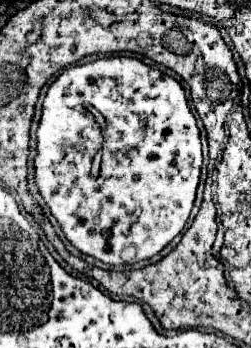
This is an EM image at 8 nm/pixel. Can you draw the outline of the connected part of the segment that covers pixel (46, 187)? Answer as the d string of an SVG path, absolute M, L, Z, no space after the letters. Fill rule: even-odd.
M108 57L108 59L98 59L86 65L74 65L68 67L66 71L62 71L62 75L50 85L44 105L42 105L42 119L36 131L36 157L34 157L34 183L40 191L40 195L44 197L50 213L56 217L56 221L60 223L66 239L84 255L90 255L106 265L132 265L144 259L154 257L156 253L160 253L186 225L194 199L196 199L196 189L198 189L198 181L200 181L200 165L202 165L202 147L200 147L200 131L196 125L194 115L190 113L188 101L186 101L186 93L182 89L182 85L170 77L164 75L162 71L142 63L140 59L134 57ZM94 111L100 111L100 115L106 119L106 133L102 135L100 125L96 121ZM102 149L102 159L100 159L100 169L92 171L92 161L98 155L98 151Z

